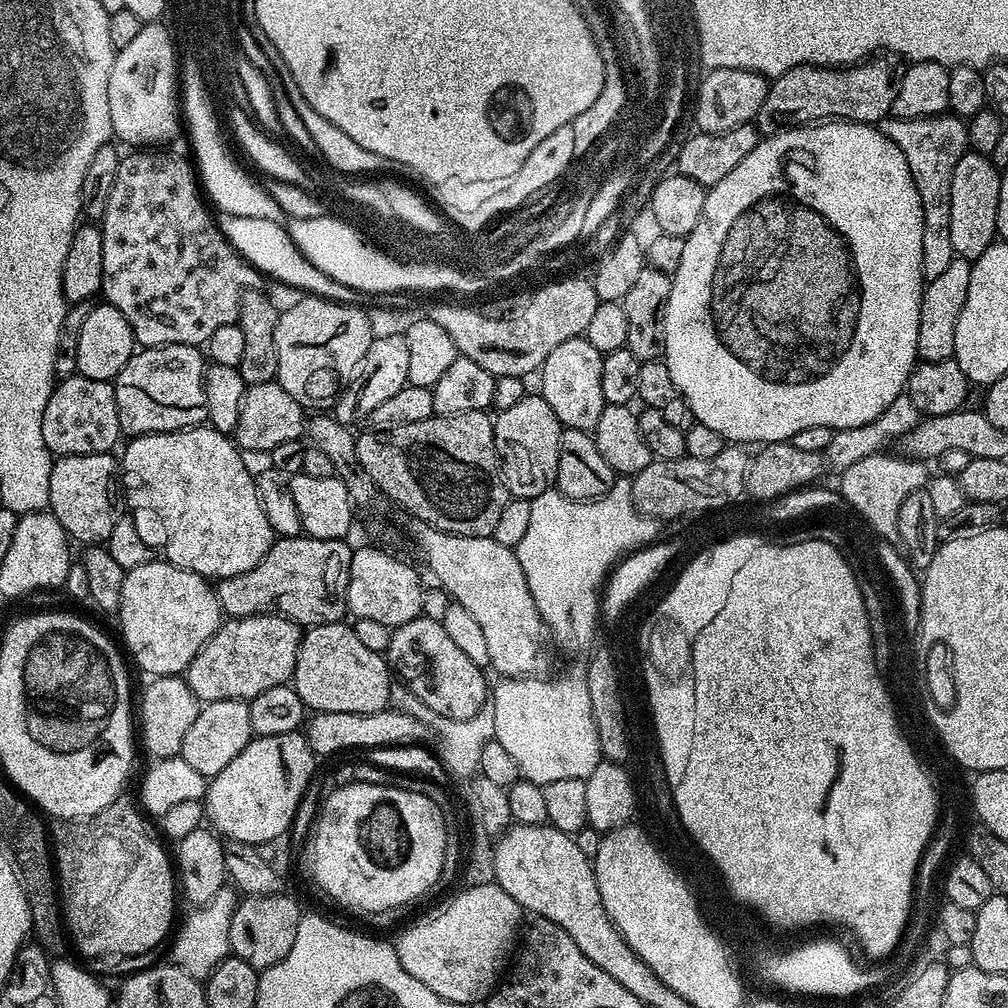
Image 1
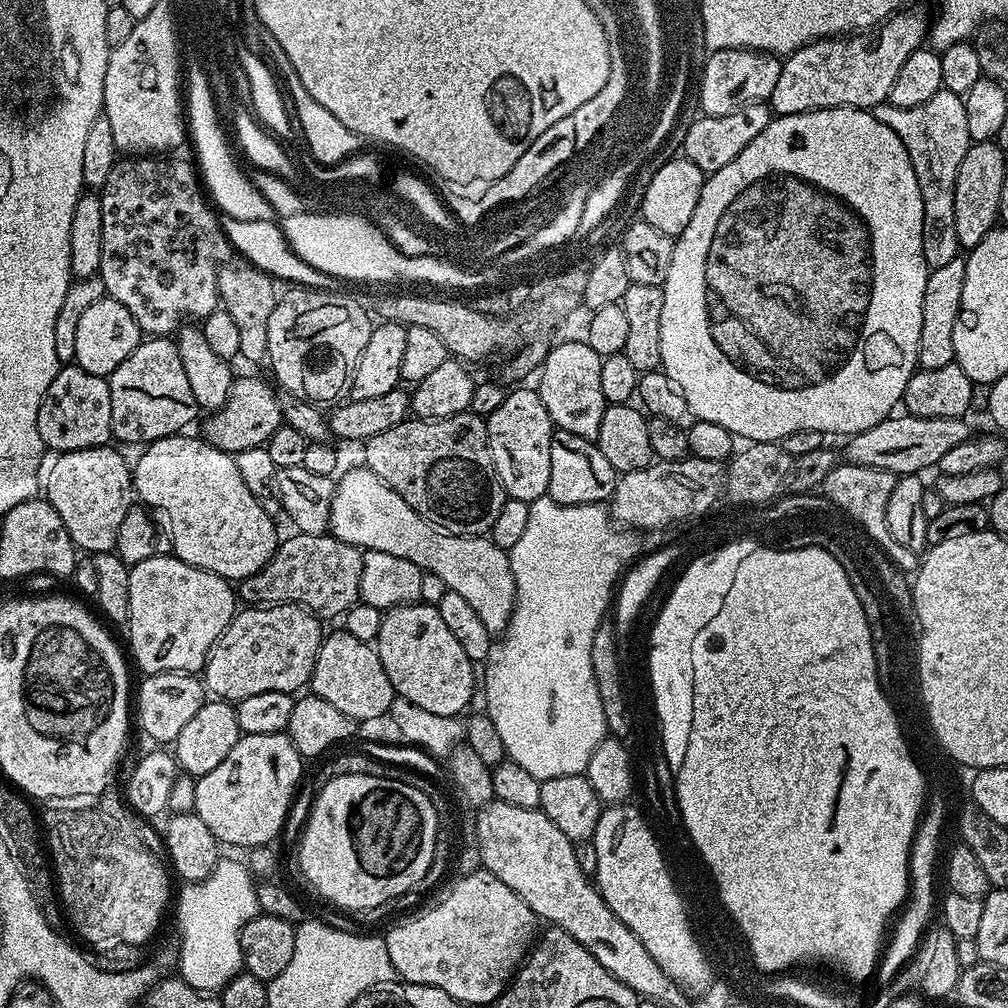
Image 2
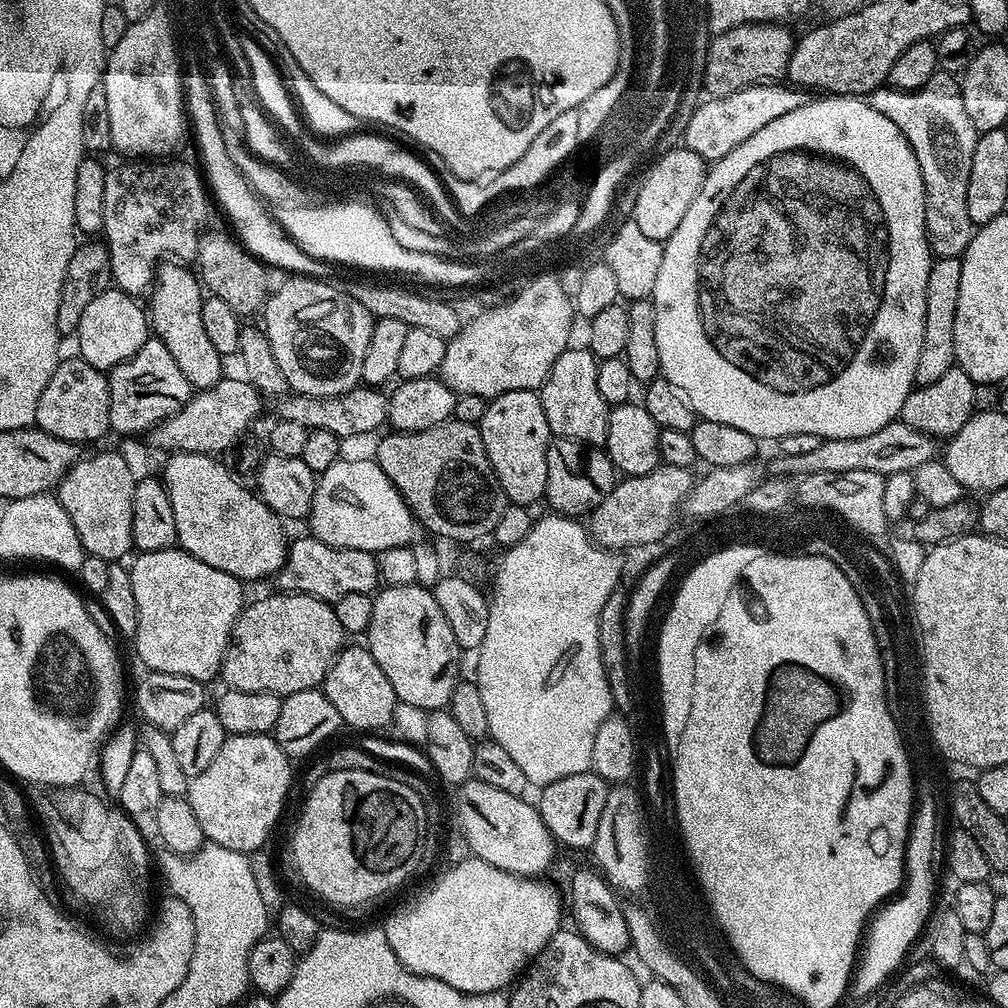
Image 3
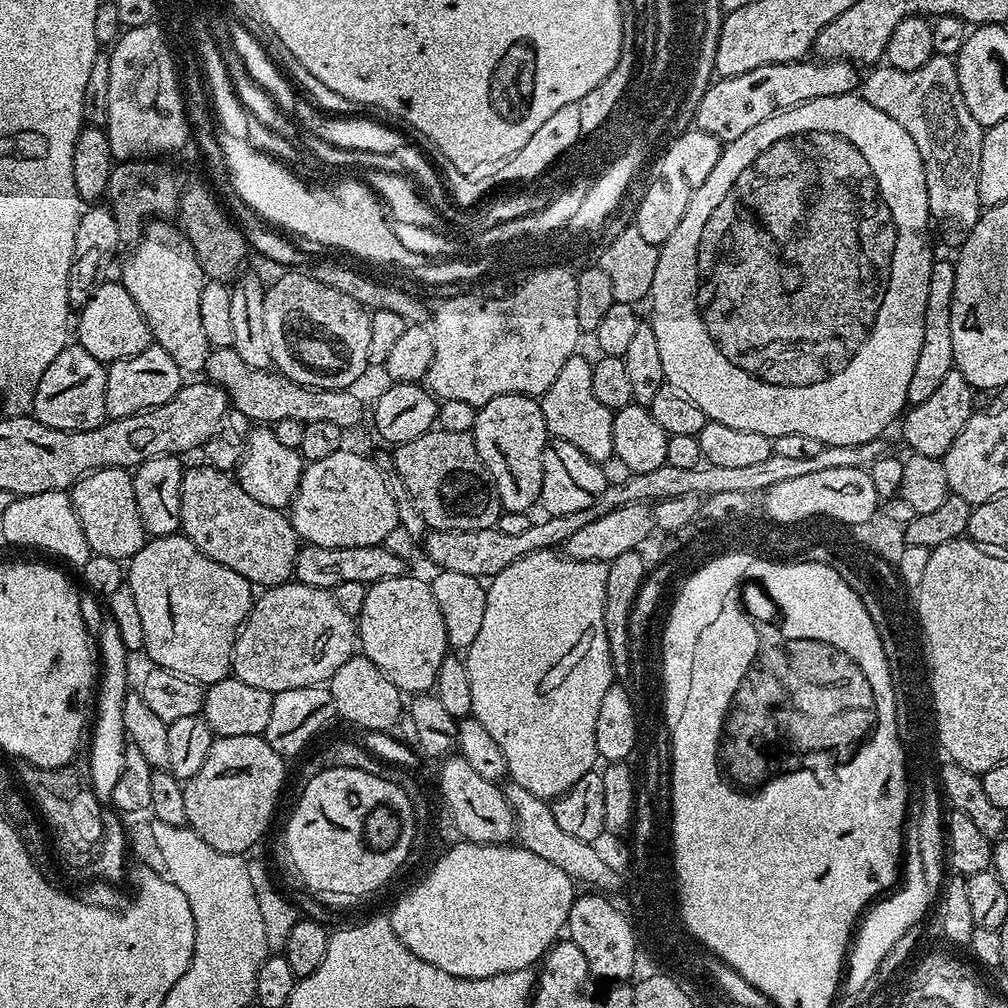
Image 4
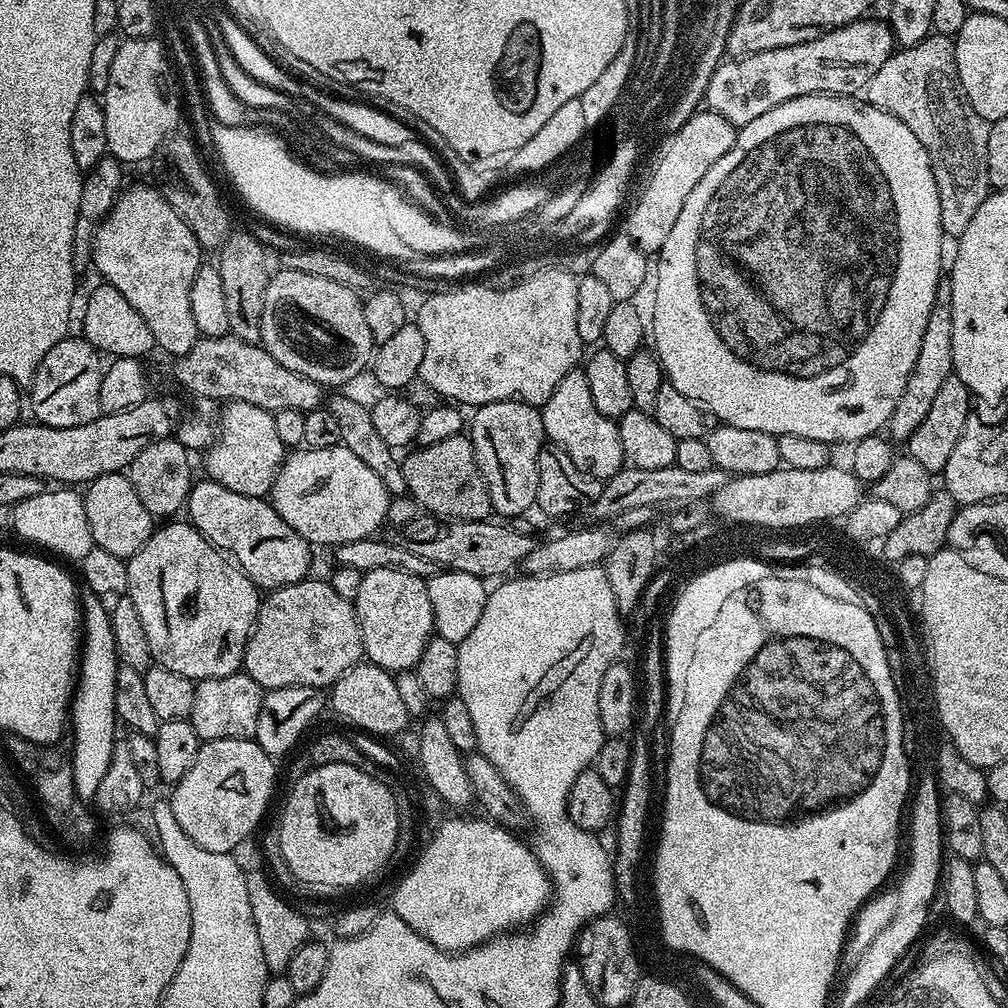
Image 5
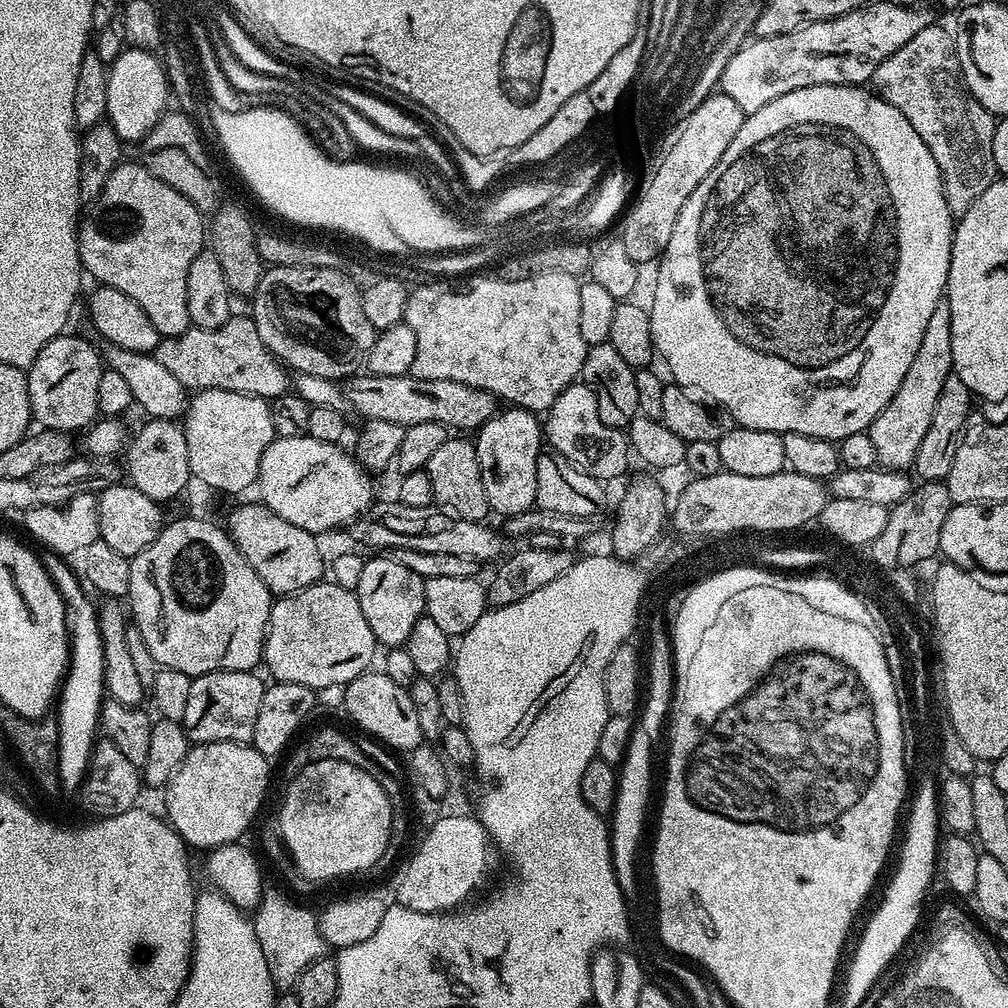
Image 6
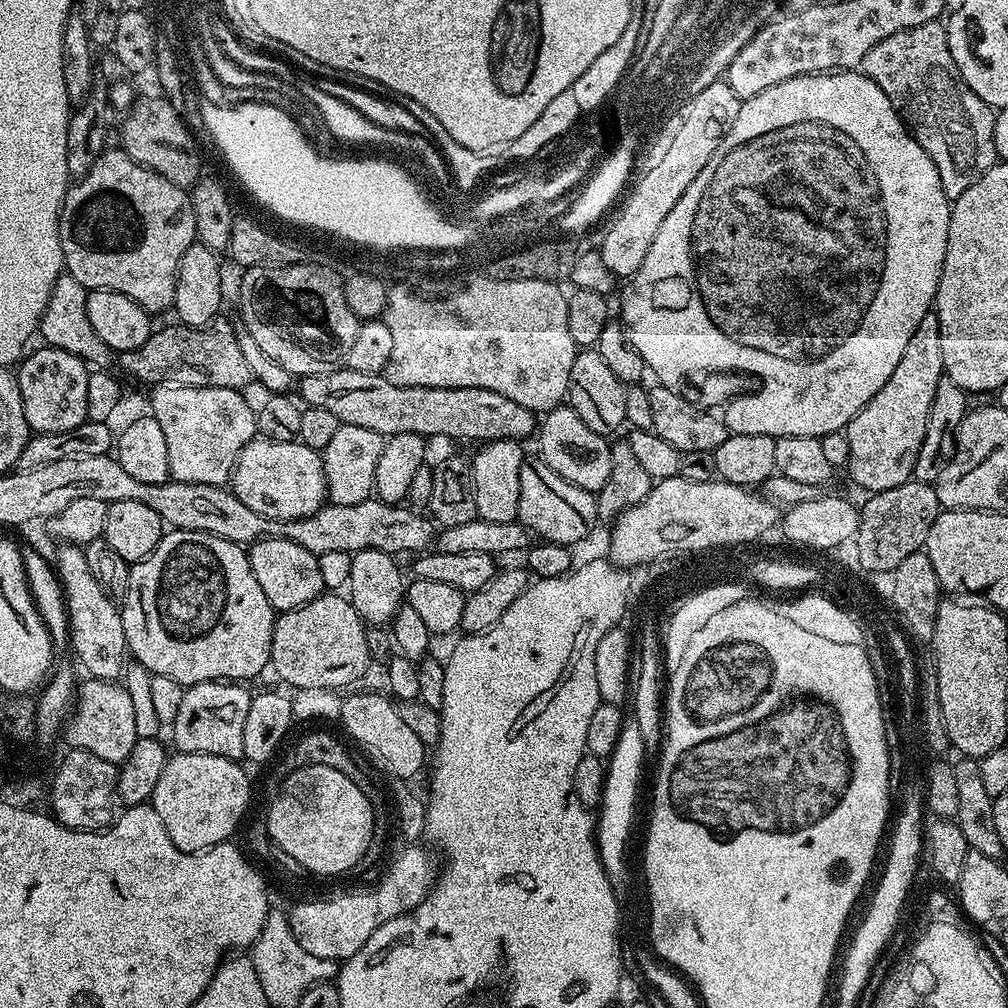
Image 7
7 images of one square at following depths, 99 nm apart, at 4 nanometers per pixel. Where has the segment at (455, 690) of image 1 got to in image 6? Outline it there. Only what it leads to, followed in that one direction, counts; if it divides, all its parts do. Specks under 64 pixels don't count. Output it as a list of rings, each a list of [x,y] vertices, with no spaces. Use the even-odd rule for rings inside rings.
[[[376,554],[373,560],[369,559],[366,564],[366,579],[358,582],[354,589],[358,602],[367,605],[364,609],[366,622],[370,622],[370,630],[374,630],[377,641],[381,645],[395,645],[397,642],[407,641],[412,632],[412,625],[420,619],[425,611],[424,593],[408,592],[408,588],[417,587],[418,577],[409,568],[402,566],[399,559],[390,557],[388,554]],[[368,588],[372,593],[368,596]],[[372,607],[372,608],[371,608]],[[396,640],[396,641],[395,641]]]

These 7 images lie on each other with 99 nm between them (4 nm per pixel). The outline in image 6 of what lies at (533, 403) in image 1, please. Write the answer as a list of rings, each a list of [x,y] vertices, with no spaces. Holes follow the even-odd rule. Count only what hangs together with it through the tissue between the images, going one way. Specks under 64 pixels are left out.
[[[509,408],[509,412],[501,411],[486,421],[474,436],[488,506],[500,518],[533,511],[538,490],[538,454],[542,451],[541,421],[527,409]]]

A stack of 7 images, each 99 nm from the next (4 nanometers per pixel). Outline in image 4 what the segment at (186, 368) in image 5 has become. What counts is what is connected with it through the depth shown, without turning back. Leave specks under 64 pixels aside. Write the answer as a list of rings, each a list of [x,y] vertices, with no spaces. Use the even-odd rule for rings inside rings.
[[[212,348],[204,367],[207,379],[228,393],[231,407],[236,408],[248,420],[257,425],[271,426],[282,418],[294,418],[304,425],[310,422],[334,422],[345,430],[356,428],[360,419],[365,419],[366,404],[355,396],[355,391],[346,388],[307,388],[294,382],[279,370],[246,366],[233,348]]]

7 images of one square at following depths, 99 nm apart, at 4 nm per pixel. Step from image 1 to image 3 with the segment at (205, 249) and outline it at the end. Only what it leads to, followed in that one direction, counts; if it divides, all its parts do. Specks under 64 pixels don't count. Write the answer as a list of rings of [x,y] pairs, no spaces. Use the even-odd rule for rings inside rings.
[[[176,159],[122,162],[126,164],[113,167],[106,178],[102,242],[110,254],[112,284],[128,296],[143,297],[143,292],[145,295],[151,289],[161,264],[195,261],[208,220],[209,197],[201,173]]]

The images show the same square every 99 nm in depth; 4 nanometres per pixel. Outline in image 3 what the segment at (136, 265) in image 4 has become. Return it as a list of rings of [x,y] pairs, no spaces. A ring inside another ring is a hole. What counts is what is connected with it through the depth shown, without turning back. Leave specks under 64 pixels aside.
[[[165,262],[156,269],[156,278],[150,289],[152,301],[146,304],[146,311],[150,317],[150,328],[155,339],[170,350],[178,370],[186,374],[186,382],[192,384],[193,389],[203,390],[213,388],[225,375],[225,361],[214,350],[206,330],[202,330],[202,306],[205,297],[200,296],[202,285],[197,273],[191,267],[180,262]]]

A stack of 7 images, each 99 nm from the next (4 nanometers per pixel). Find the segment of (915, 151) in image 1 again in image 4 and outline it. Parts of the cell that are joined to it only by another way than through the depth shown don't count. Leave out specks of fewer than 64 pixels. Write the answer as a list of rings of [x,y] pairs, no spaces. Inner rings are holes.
[[[935,54],[924,66],[909,72],[873,67],[869,71],[873,72],[865,75],[858,85],[860,97],[870,102],[874,110],[890,114],[890,118],[894,118],[894,122],[914,138],[926,174],[928,215],[935,235],[937,232],[952,250],[959,249],[966,242],[980,220],[982,205],[978,196],[978,174],[985,131],[976,121],[977,113],[966,110],[966,98],[962,98],[962,86],[958,86],[956,66],[952,56]],[[904,99],[908,99],[921,113],[908,112],[904,116]]]

